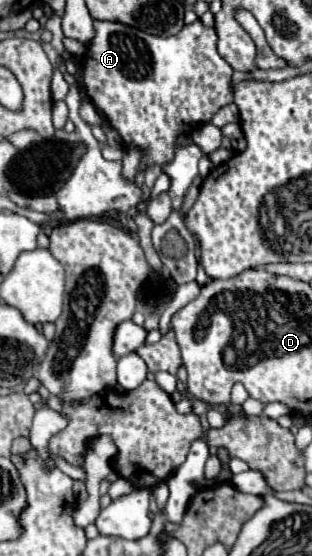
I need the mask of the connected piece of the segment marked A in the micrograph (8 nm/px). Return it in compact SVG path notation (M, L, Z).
M94 20L94 32L96 34L84 54L84 92L100 108L108 124L120 134L122 142L128 148L136 148L142 152L138 172L146 172L146 168L154 164L164 166L172 162L178 136L210 122L222 106L232 102L230 78L234 70L216 50L214 28L206 28L200 20L196 20L194 24L186 24L176 36L168 38L152 36L138 28L104 20Z

